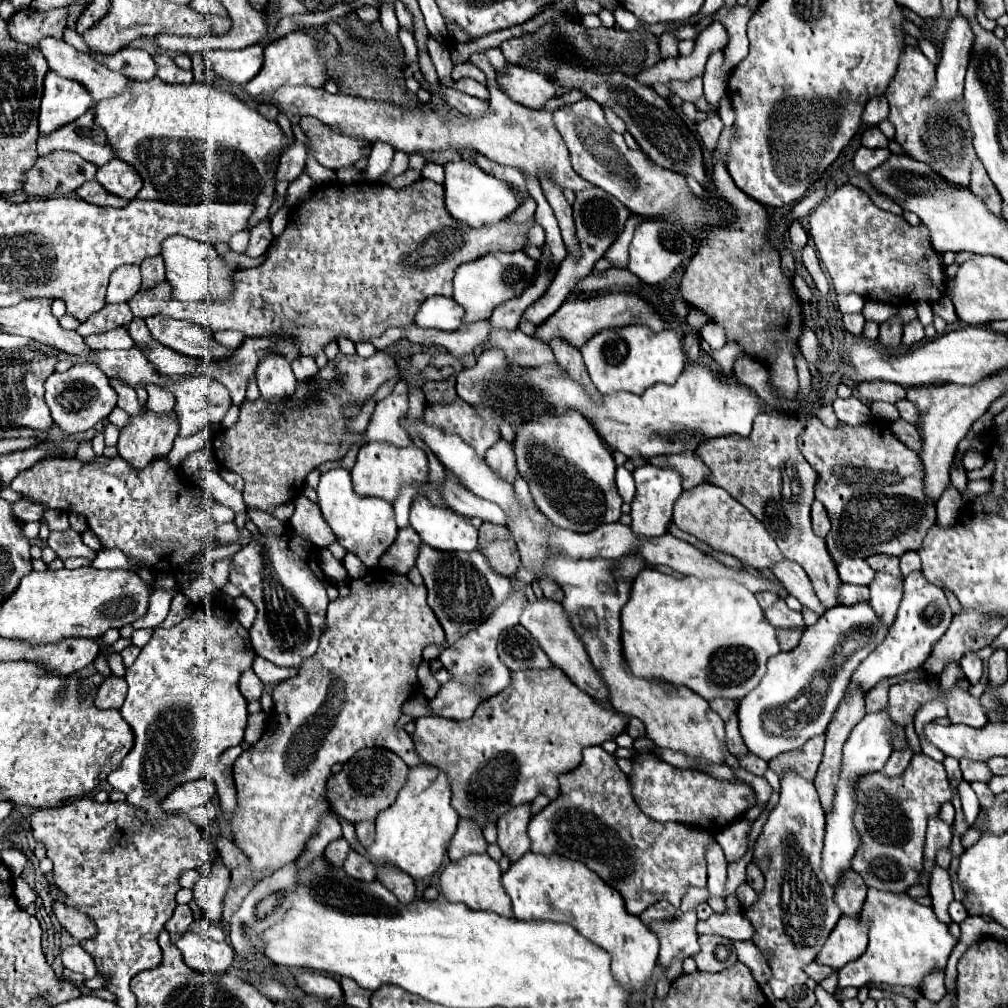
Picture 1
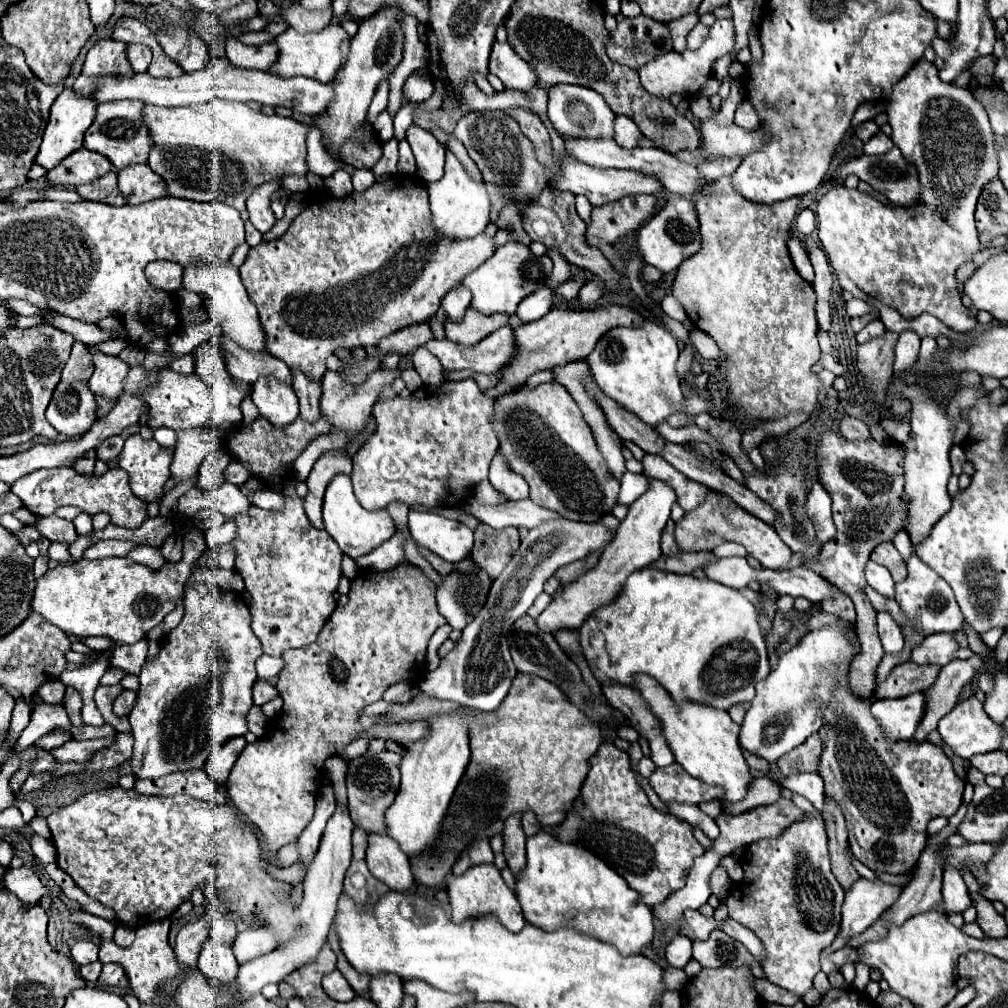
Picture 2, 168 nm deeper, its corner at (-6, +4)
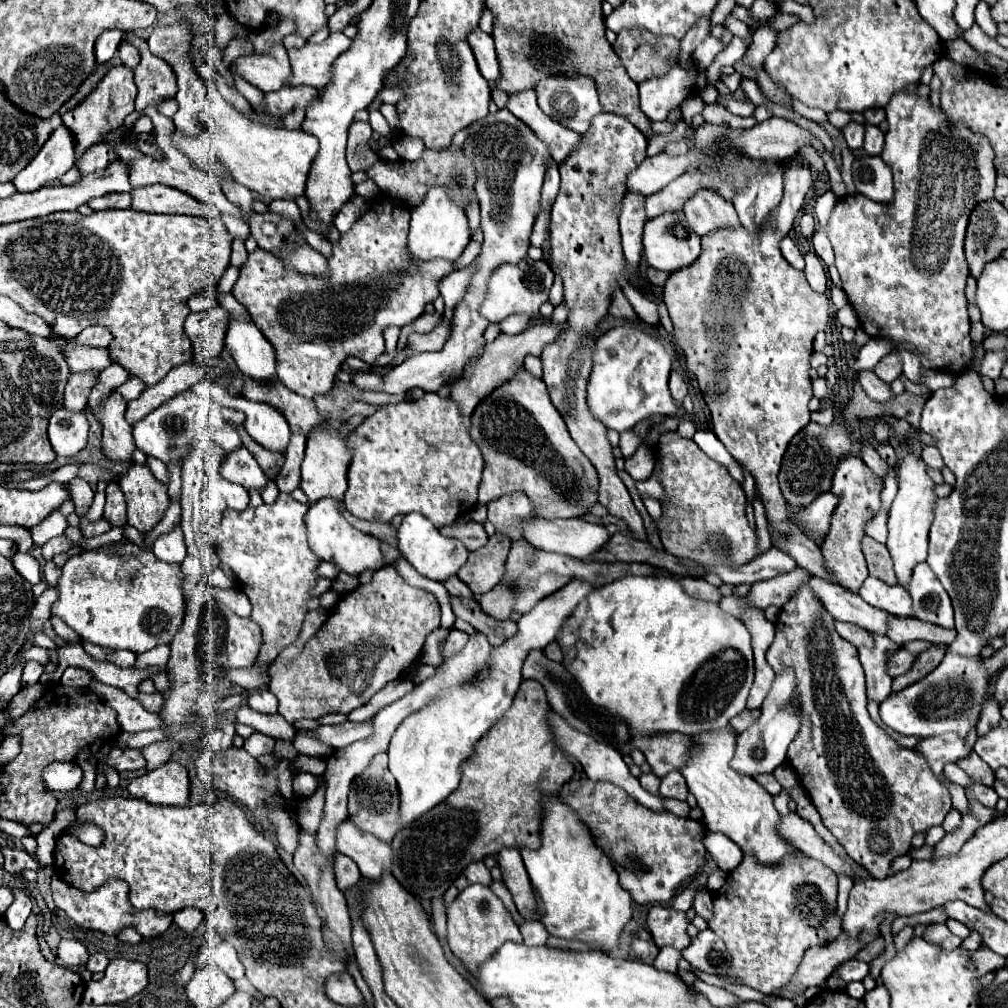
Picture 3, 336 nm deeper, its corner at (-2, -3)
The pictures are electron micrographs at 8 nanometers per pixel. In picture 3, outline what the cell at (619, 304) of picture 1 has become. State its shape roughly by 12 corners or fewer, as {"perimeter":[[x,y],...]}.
{"perimeter":[[535,323],[487,343],[451,387],[463,415],[563,335]]}

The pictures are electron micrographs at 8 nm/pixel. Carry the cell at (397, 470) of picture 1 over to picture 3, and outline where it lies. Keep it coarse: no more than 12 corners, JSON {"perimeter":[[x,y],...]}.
{"perimeter":[[435,393],[349,437],[343,505],[451,525],[477,503],[471,417]]}

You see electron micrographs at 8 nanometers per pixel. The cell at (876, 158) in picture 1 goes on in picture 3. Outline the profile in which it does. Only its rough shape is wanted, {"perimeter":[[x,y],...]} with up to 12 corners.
{"perimeter":[[865,125],[867,155],[881,155],[883,133],[875,125]]}

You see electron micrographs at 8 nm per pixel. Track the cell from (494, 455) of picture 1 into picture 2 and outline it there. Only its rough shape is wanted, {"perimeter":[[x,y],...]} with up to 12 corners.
{"perimeter":[[497,452],[489,482],[507,500],[523,500],[529,486]]}

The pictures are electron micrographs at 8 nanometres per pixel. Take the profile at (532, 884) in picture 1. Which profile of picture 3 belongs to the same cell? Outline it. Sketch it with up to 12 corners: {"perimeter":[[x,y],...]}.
{"perimeter":[[575,811],[521,849],[549,935],[619,947],[633,899]]}

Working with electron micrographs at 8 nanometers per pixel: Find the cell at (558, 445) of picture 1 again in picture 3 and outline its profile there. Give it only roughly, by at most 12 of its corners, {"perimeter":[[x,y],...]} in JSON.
{"perimeter":[[521,369],[471,415],[479,503],[581,517],[595,467]]}

